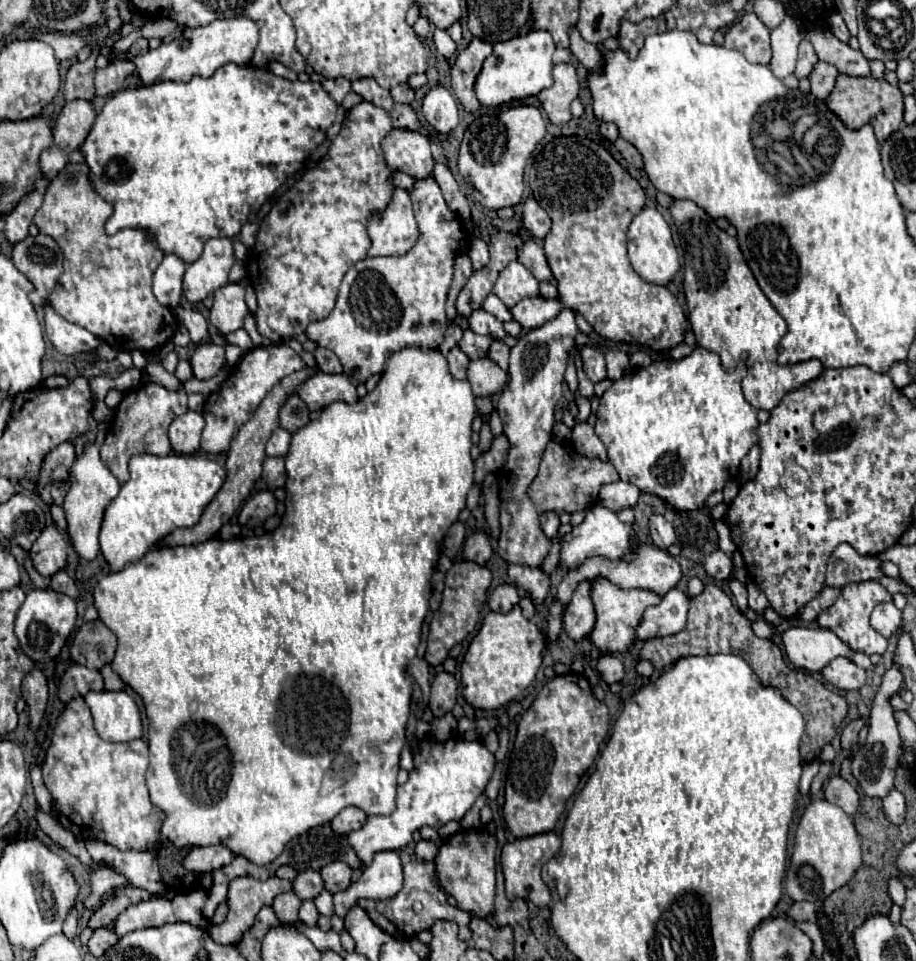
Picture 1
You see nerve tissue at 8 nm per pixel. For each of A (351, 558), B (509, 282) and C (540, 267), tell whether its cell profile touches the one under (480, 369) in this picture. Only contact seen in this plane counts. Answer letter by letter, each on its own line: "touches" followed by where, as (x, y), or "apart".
A: touches (471, 388)
B: apart
C: apart

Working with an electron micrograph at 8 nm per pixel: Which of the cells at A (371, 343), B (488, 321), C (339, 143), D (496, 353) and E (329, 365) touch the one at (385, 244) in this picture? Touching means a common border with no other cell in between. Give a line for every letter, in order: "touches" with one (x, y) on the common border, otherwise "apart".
A: touches (415, 241)
B: apart
C: touches (371, 217)
D: apart
E: apart

